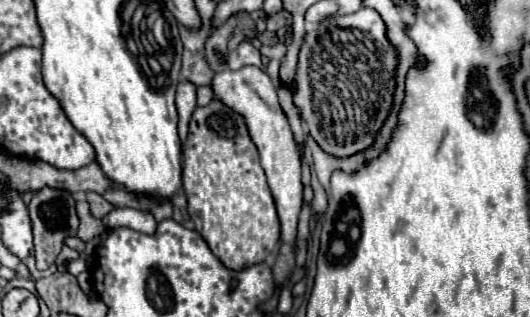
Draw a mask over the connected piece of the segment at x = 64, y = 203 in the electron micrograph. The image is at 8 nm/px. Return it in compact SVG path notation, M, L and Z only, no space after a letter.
M40 189L38 193L32 193L30 199L30 219L32 219L32 231L34 231L34 253L36 253L36 267L48 269L58 253L62 251L68 237L78 237L78 213L76 213L76 201L70 193L62 189Z

